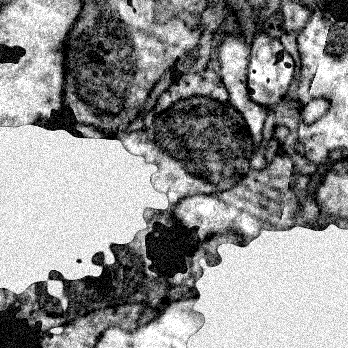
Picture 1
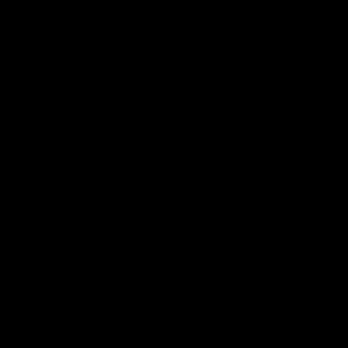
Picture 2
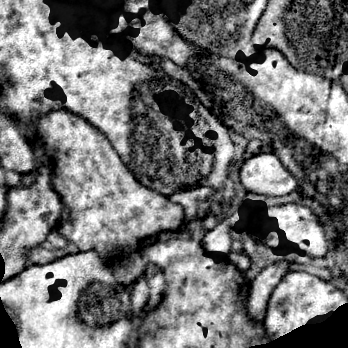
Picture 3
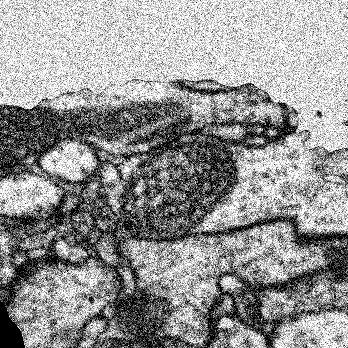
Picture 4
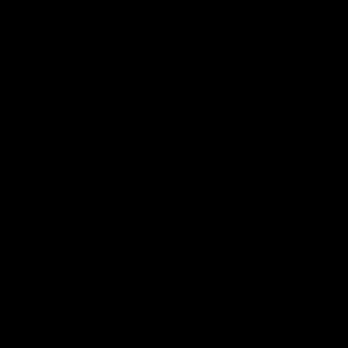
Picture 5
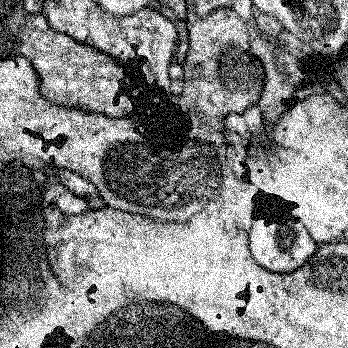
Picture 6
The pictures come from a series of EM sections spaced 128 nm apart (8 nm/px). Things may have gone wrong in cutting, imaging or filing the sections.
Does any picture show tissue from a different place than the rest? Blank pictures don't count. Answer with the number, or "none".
none

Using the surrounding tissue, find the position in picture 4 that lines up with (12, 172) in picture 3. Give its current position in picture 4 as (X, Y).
(271, 313)

